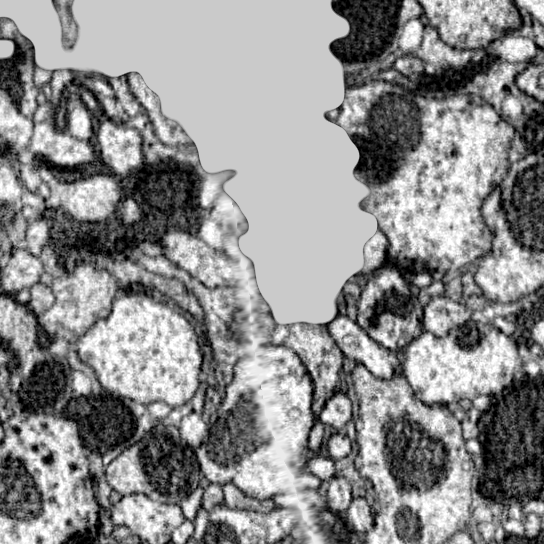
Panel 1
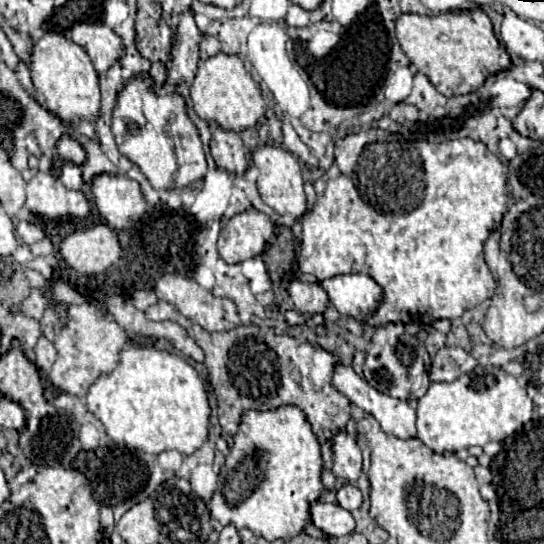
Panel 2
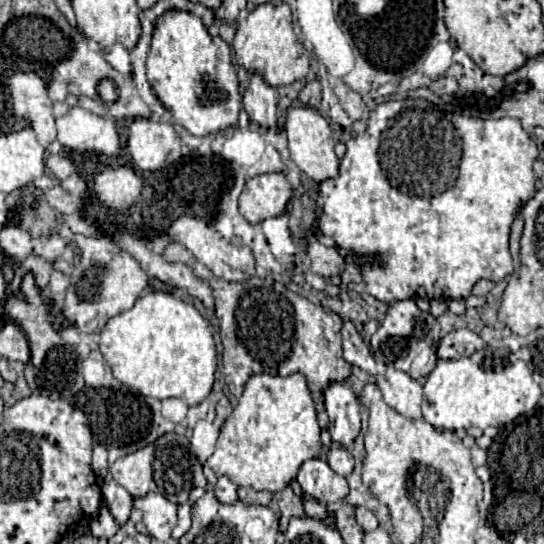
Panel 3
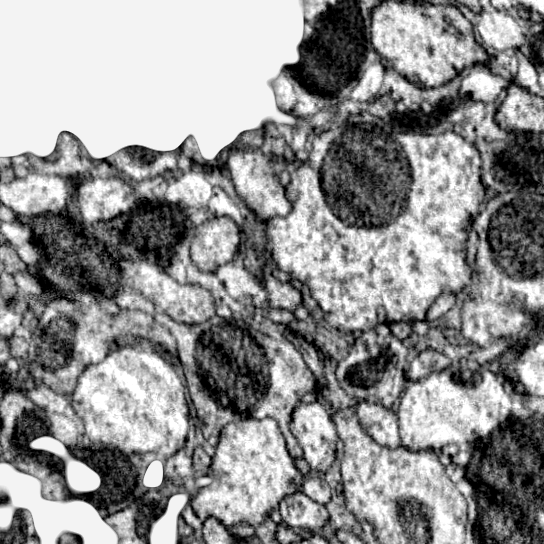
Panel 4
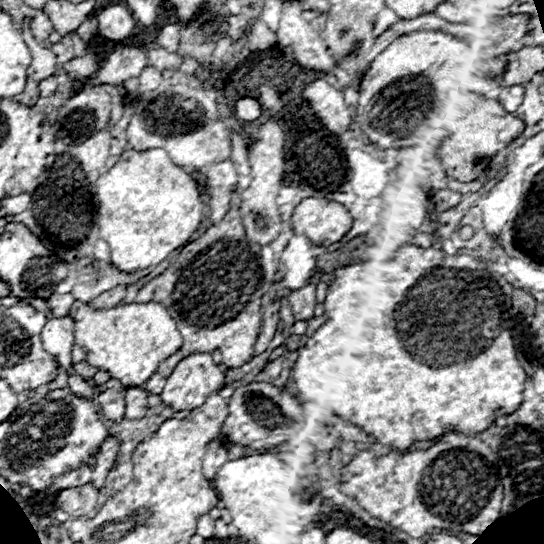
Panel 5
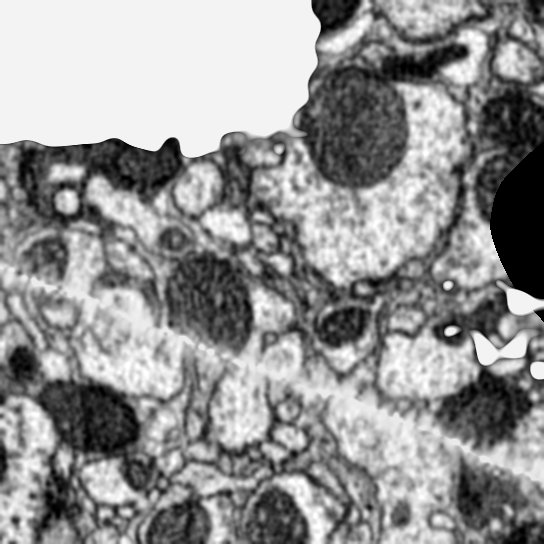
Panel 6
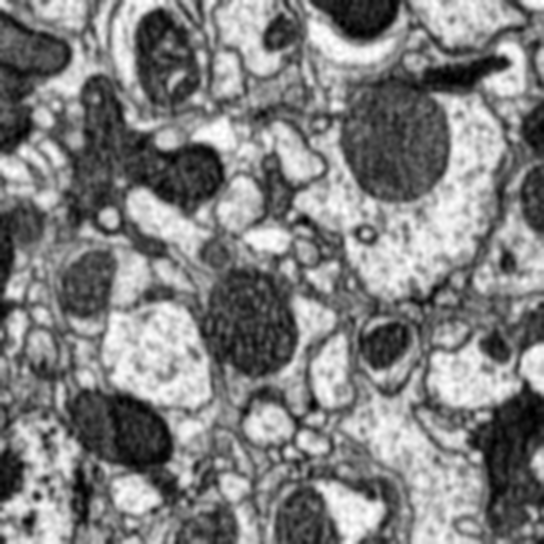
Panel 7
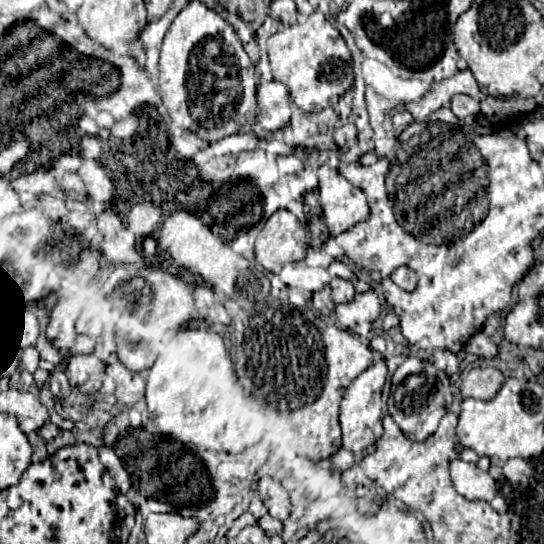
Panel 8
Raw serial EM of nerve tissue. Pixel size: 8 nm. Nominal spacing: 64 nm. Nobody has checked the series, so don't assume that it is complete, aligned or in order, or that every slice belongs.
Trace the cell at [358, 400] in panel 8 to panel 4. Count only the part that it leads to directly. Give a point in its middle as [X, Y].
[311, 425]

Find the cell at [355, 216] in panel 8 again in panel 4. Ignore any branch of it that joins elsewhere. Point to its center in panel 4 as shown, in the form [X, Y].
[256, 184]

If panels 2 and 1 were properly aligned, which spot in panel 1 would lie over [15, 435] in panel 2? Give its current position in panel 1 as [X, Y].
[9, 379]

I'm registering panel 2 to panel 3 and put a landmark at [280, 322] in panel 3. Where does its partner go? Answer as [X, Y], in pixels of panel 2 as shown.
[270, 364]

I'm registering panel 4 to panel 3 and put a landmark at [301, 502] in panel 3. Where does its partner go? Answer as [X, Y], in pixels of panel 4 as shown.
[286, 538]

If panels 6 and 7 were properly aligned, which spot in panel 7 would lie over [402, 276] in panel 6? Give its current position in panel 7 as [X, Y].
[445, 288]

